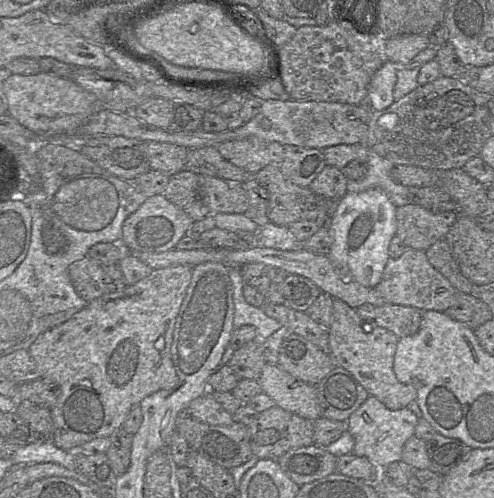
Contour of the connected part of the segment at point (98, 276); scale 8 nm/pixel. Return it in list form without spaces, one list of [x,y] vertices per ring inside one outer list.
[[[86,256],[69,266],[69,276],[77,294],[93,301],[107,293],[103,265]]]

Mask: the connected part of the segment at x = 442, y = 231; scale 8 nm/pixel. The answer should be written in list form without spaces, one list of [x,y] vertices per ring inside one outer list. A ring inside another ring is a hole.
[[[407,204],[396,211],[397,236],[408,249],[426,251],[436,241],[446,237],[459,216],[457,212],[432,212],[417,204]]]

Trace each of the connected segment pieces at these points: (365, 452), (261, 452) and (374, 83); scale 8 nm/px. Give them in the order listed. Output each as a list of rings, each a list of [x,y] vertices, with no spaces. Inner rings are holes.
[[[369,395],[347,420],[347,430],[355,441],[352,454],[366,457],[378,469],[384,469],[391,463],[402,460],[404,444],[415,435],[418,421],[419,417],[409,408],[390,410],[376,397]]]
[[[277,405],[258,413],[248,429],[252,453],[259,459],[278,459],[289,450],[314,444],[313,421]]]
[[[386,61],[372,76],[367,97],[372,102],[373,110],[384,110],[394,102],[393,90],[399,68],[398,64]]]

